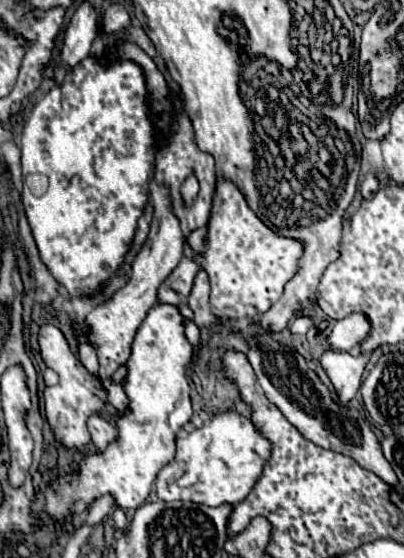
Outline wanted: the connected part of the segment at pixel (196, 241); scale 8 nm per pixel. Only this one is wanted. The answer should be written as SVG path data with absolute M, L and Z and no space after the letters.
M201 226L201 228L193 230L193 232L189 234L187 242L189 242L189 246L191 246L197 254L203 254L205 248L207 248L207 226Z

